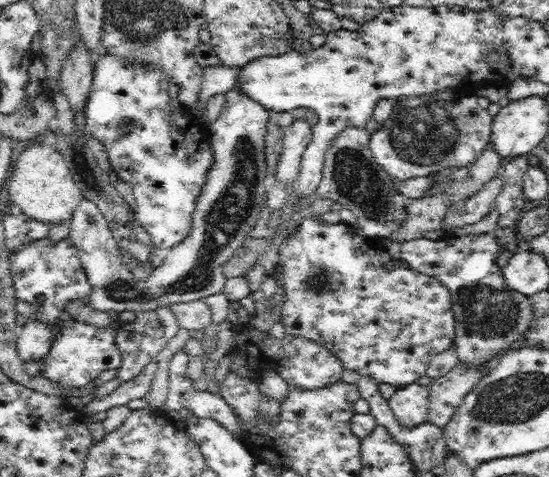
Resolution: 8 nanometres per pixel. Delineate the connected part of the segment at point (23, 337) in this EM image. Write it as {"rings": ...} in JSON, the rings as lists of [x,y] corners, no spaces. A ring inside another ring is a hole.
{"rings":[[[30,320],[18,331],[16,340],[18,357],[26,364],[38,362],[48,354],[54,336],[52,327]]]}

